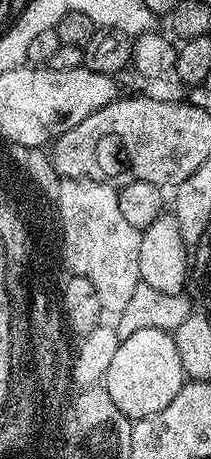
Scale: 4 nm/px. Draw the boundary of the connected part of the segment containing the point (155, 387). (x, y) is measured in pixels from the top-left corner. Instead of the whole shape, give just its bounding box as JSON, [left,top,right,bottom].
[103,329,186,419]

